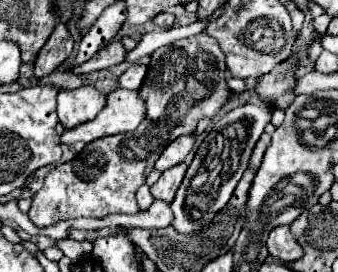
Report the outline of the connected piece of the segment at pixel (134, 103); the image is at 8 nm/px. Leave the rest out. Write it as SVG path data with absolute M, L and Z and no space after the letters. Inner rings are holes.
M116 90L114 94L108 96L104 110L92 122L66 130L62 134L62 142L64 144L74 144L74 142L88 144L104 136L132 132L138 128L138 124L144 118L146 118L146 104L140 98L140 94L132 90Z

